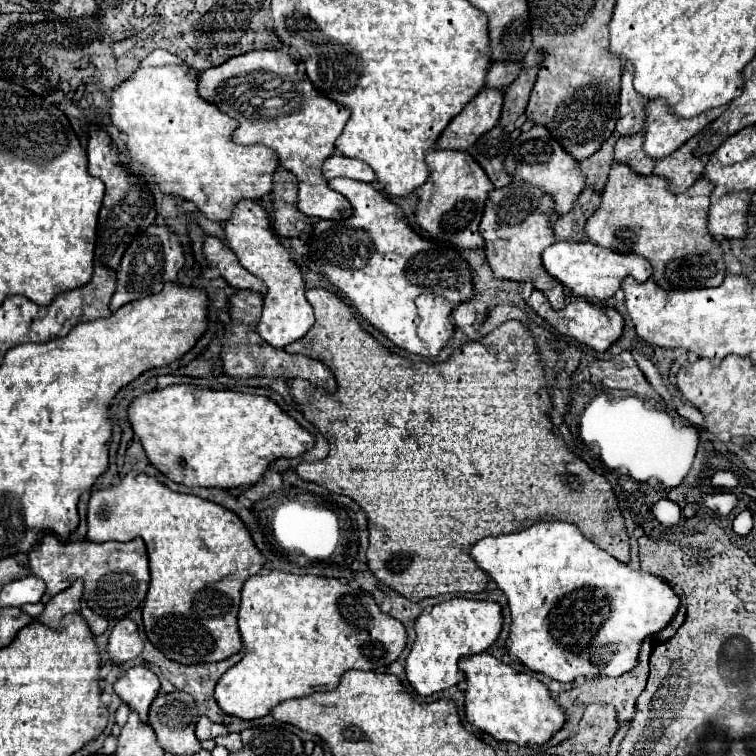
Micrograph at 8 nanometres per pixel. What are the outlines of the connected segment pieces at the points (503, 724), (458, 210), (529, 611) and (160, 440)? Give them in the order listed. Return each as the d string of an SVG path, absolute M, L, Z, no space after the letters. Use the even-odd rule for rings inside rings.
M473 654L459 662L467 676L465 688L465 714L467 722L491 734L495 740L515 742L519 746L545 744L555 732L565 726L565 710L553 700L549 688L535 676L517 672L491 654Z
M433 150L427 154L427 164L431 168L431 176L421 186L417 204L419 232L441 244L457 248L483 248L479 222L485 210L487 194L493 190L489 176L473 156L459 150Z
M535 522L533 526L529 526L521 532L515 532L515 534L501 534L501 536L483 538L471 548L471 556L477 562L477 566L481 570L485 570L497 582L497 586L505 592L505 596L509 600L511 620L513 620L511 622L511 634L509 634L509 640L511 640L509 656L513 660L523 662L529 670L545 674L545 676L559 680L559 682L573 682L575 678L585 678L585 676L621 676L625 672L631 672L639 662L639 650L641 650L643 640L651 634L661 632L673 620L673 616L677 614L679 604L681 604L679 596L673 592L673 588L663 578L659 578L657 574L631 570L627 564L615 560L611 554L607 554L599 546L591 544L591 540L587 540L581 534L581 530L575 524L569 524L569 522Z
M177 384L139 396L129 406L129 422L139 436L151 464L173 482L185 486L237 488L257 484L271 462L279 458L297 458L311 450L315 436L285 414L271 398L243 394L233 390L211 390L195 384Z

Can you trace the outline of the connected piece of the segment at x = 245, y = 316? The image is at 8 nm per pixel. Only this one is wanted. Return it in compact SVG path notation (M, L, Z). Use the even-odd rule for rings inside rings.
M237 290L231 296L231 316L233 326L225 332L225 346L223 346L223 370L227 376L233 378L251 378L251 376L265 376L265 378L305 378L311 384L323 386L329 392L337 390L333 372L319 360L313 360L303 354L287 354L285 350L277 350L263 342L263 338L257 334L257 322L261 318L263 310L263 296L253 290Z

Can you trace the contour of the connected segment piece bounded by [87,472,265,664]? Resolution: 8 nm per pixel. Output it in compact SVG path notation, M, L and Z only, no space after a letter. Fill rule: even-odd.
M129 472L119 486L95 490L87 510L87 538L91 542L125 542L141 536L149 550L151 582L143 606L143 624L147 638L171 660L179 664L219 662L243 648L237 626L237 612L241 606L241 588L249 576L261 572L265 556L257 550L251 532L241 518L215 502L193 494L169 490L157 478L145 472Z

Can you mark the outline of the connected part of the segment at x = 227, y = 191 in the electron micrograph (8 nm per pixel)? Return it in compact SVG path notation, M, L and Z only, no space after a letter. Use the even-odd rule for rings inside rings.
M155 50L141 62L141 68L131 80L115 88L111 96L111 122L127 134L127 148L133 158L131 164L127 164L129 170L153 172L165 194L175 194L195 202L209 220L227 222L239 200L259 200L273 190L273 174L279 168L279 158L267 146L235 144L231 136L239 126L237 120L223 114L215 104L203 100L197 92L197 84L199 72L195 72L179 56L169 54L167 50Z

